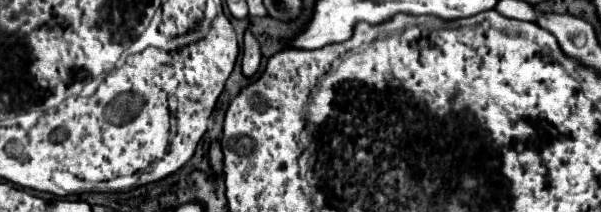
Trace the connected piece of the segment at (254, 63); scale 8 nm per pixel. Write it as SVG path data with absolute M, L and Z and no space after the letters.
M246 31L243 41L243 73L245 77L253 77L261 63L261 45L255 36Z

